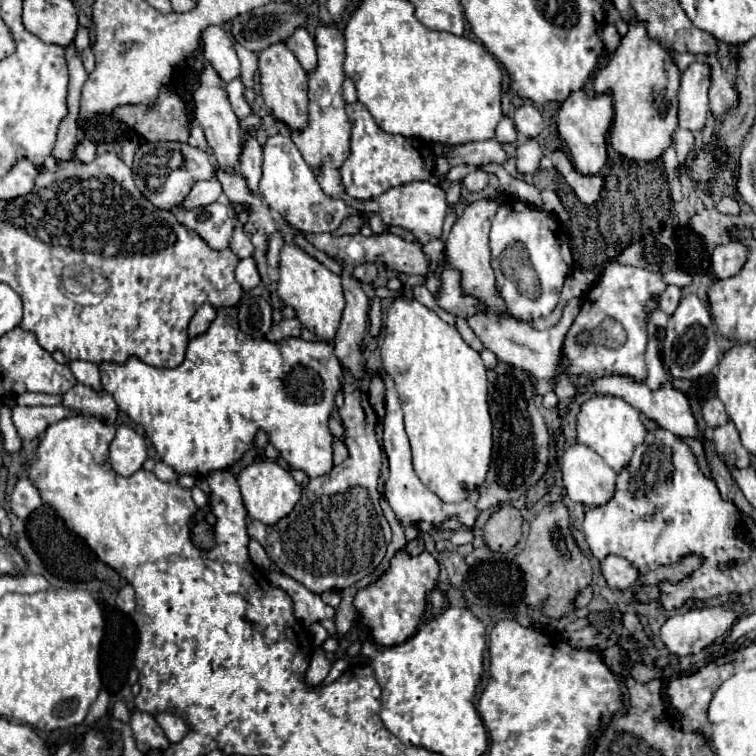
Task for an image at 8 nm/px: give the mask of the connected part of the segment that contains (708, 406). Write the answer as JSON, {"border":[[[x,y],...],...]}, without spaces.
{"border":[[[719,398],[707,400],[707,402],[703,404],[701,414],[703,414],[703,420],[707,422],[709,428],[717,428],[717,426],[723,426],[723,424],[729,422],[729,418],[727,418],[727,414],[725,414],[725,408],[723,408],[723,404],[721,404]]]}

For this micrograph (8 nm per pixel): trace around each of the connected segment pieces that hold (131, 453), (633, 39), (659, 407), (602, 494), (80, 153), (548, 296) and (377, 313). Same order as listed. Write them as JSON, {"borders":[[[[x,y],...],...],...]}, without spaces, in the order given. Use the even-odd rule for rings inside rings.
{"borders":[[[[121,424],[115,438],[109,444],[109,462],[119,476],[131,476],[147,460],[145,438],[129,424]]],[[[633,20],[609,64],[593,82],[597,94],[613,96],[615,116],[609,142],[621,156],[635,162],[655,162],[673,144],[673,132],[677,130],[679,78],[681,72],[669,56],[669,50],[655,40],[649,40],[645,24]]],[[[609,376],[609,378],[599,378],[589,386],[583,386],[581,392],[597,392],[597,394],[619,396],[625,402],[629,402],[633,408],[643,412],[647,418],[655,420],[661,428],[665,428],[665,430],[669,430],[669,432],[673,432],[673,434],[677,434],[681,438],[687,438],[687,436],[697,438],[697,422],[695,422],[695,418],[691,414],[689,402],[687,402],[685,394],[675,390],[671,384],[665,384],[659,390],[649,390],[645,384],[637,384],[627,376]]],[[[569,446],[563,454],[561,472],[567,496],[573,502],[593,508],[607,504],[615,494],[617,474],[589,446]]],[[[81,140],[75,148],[75,158],[79,162],[91,162],[95,158],[95,144],[91,140]]],[[[519,200],[505,202],[493,218],[489,246],[503,312],[519,322],[533,322],[541,316],[549,316],[557,306],[563,282],[573,266],[567,240],[561,236],[559,226],[555,226],[555,218]]],[[[373,298],[371,310],[369,310],[369,320],[371,320],[371,334],[379,334],[381,330],[381,298]]]]}

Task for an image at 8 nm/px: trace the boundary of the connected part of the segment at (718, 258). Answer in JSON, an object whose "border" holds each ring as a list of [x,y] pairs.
{"border":[[[737,242],[719,244],[711,252],[711,276],[713,278],[729,278],[741,270],[745,264],[747,248]]]}

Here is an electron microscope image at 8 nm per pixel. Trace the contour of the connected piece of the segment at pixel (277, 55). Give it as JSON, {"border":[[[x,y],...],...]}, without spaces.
{"border":[[[273,44],[259,52],[261,92],[275,122],[285,124],[289,130],[303,130],[307,126],[307,72],[297,62],[295,54],[285,44]]]}

